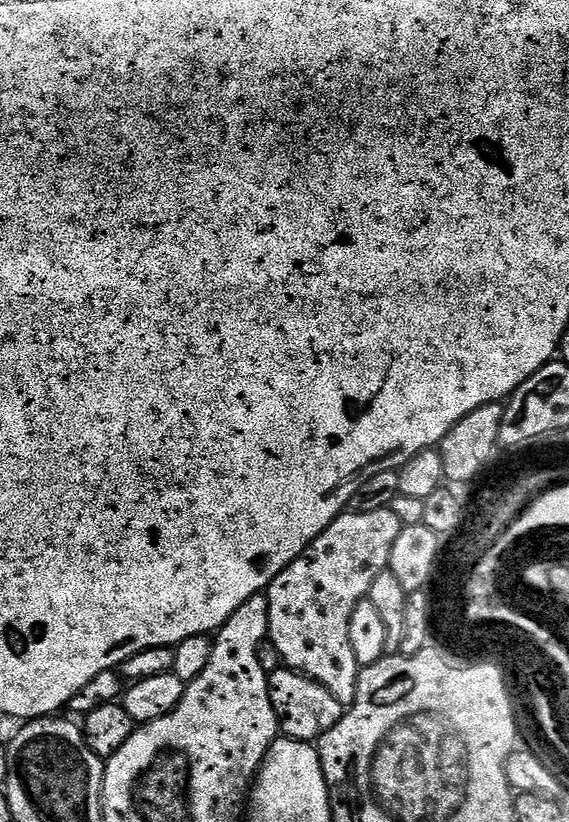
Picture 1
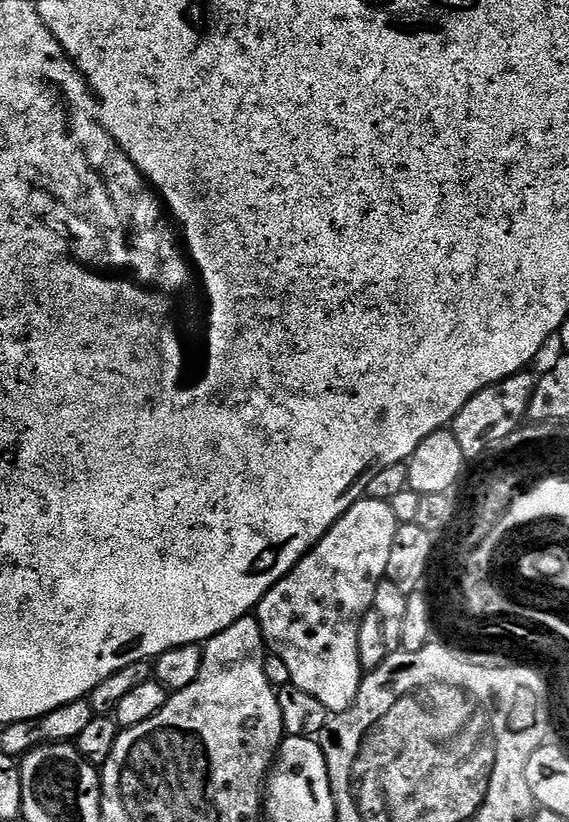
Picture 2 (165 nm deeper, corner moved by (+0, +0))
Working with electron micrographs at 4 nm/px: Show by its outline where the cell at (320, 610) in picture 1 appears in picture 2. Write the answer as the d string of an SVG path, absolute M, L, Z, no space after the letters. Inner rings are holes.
M370 500L349 503L335 526L298 561L295 568L282 577L254 609L256 620L264 635L267 651L286 662L291 684L316 698L330 714L345 712L360 689L362 669L358 654L359 627L363 616L372 611L374 590L388 575L390 549L394 546L397 522L391 503Z

